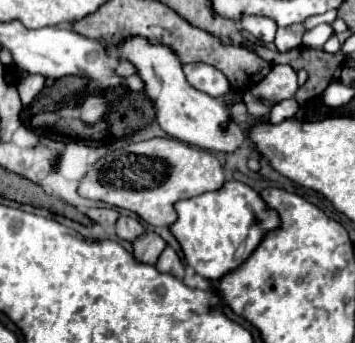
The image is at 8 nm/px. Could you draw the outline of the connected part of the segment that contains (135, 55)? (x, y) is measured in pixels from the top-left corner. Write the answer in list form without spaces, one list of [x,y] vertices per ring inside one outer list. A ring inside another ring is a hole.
[[[131,35],[125,37],[121,43],[111,45],[105,43],[105,53],[107,55],[117,55],[121,61],[129,61],[135,69],[137,75],[141,77],[143,85],[145,85],[145,95],[153,101],[155,109],[157,109],[157,123],[161,125],[163,131],[167,131],[171,137],[191,143],[191,145],[199,145],[203,149],[213,149],[213,151],[235,151],[237,147],[243,145],[245,141],[245,133],[243,129],[229,121],[231,115],[225,109],[227,103],[231,101],[239,101],[239,97],[221,97],[221,99],[213,99],[197,89],[193,89],[183,73],[183,63],[179,61],[179,57],[173,53],[173,49],[169,49],[163,43],[153,43],[147,37],[141,35]],[[229,121],[229,129],[223,133],[221,131],[221,123]]]

